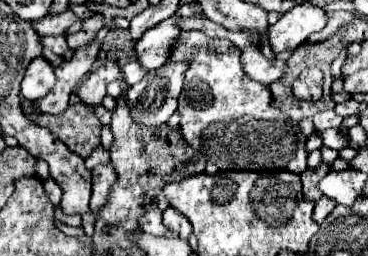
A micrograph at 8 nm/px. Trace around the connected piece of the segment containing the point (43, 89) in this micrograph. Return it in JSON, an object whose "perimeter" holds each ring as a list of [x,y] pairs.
{"perimeter":[[[35,57],[29,63],[25,77],[21,81],[23,97],[29,101],[37,101],[37,99],[45,97],[53,89],[53,85],[55,85],[53,65],[45,57]]]}

